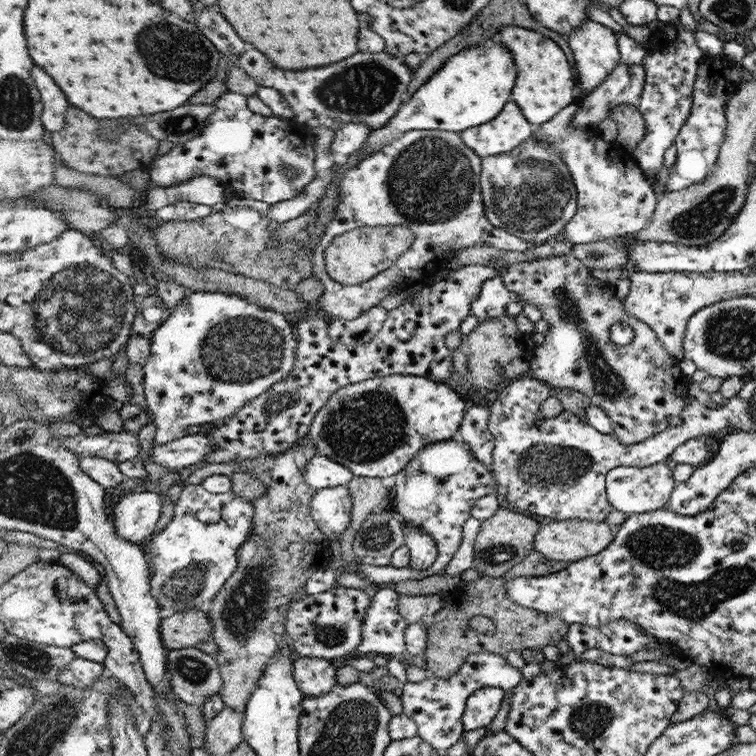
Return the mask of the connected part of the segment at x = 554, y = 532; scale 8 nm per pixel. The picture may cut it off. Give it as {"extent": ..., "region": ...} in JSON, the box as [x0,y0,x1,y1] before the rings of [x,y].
{"extent":[535,519,615,564],"region":[[[568,519],[563,521],[545,521],[536,536],[535,550],[545,558],[564,564],[574,563],[603,552],[615,540],[615,528],[606,521],[594,522],[591,520]]]}

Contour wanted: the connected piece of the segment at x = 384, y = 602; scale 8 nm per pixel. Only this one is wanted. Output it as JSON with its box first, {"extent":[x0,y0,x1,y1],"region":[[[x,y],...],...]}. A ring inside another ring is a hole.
{"extent":[338,585,409,664],"region":[[[384,585],[377,587],[372,592],[369,610],[367,611],[366,619],[362,622],[362,642],[356,646],[356,650],[346,654],[346,656],[342,656],[338,660],[338,664],[360,656],[383,655],[399,657],[405,651],[404,631],[409,624],[397,610],[398,598],[398,592],[394,591],[393,586]]]}

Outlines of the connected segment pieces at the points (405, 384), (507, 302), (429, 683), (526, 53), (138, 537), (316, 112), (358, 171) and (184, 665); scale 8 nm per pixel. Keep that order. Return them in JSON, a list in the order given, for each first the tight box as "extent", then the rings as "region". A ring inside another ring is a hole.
[{"extent":[308,375,464,479],"region":[[[390,375],[340,388],[315,416],[308,436],[320,455],[343,464],[354,476],[386,479],[408,466],[427,444],[457,437],[464,412],[464,399],[446,383],[423,376]]]},{"extent":[471,276,527,322],"region":[[[494,276],[484,282],[476,300],[472,300],[471,314],[482,322],[484,319],[498,316],[516,316],[523,314],[527,302],[508,290],[501,276]]]},{"extent":[403,651,523,752],"region":[[[490,651],[472,653],[464,661],[456,675],[442,680],[437,677],[426,677],[422,682],[407,682],[403,687],[403,714],[411,718],[417,726],[417,735],[431,744],[439,752],[445,752],[462,739],[463,724],[461,721],[468,697],[474,691],[484,687],[498,687],[505,692],[514,689],[523,680],[521,670],[514,668],[502,655]]]},{"extent":[494,25,574,126],"region":[[[502,25],[494,35],[496,40],[500,40],[500,44],[508,48],[508,52],[512,52],[511,56],[518,68],[518,80],[512,92],[512,100],[523,110],[523,116],[532,126],[549,122],[574,102],[572,68],[554,40],[546,38],[541,32],[516,25]]]},{"extent":[113,491,164,544],"region":[[[143,491],[125,493],[116,505],[113,520],[119,534],[133,544],[141,544],[158,528],[164,514],[164,499],[160,493]]]},{"extent":[239,50,414,131],"region":[[[250,50],[240,56],[239,68],[245,71],[259,86],[275,89],[285,102],[291,105],[294,121],[308,128],[328,127],[336,131],[342,124],[366,124],[371,128],[386,125],[398,113],[402,105],[402,94],[406,93],[414,72],[404,60],[386,52],[358,54],[338,64],[314,70],[288,72],[274,68],[274,64],[258,50]]]},{"extent":[311,130,536,321],"region":[[[438,130],[408,131],[388,143],[388,146],[384,146],[383,150],[370,154],[350,167],[350,170],[347,170],[340,180],[341,198],[338,207],[334,208],[332,222],[326,224],[324,234],[318,238],[318,244],[311,253],[315,275],[324,287],[324,294],[316,300],[315,309],[327,319],[350,321],[360,313],[376,306],[388,294],[406,290],[415,284],[424,284],[432,275],[445,270],[455,255],[465,248],[474,245],[490,245],[499,249],[524,252],[536,247],[536,245],[528,244],[526,240],[496,227],[488,220],[483,204],[482,188],[480,188],[482,172],[482,158],[464,142],[460,134]],[[382,225],[408,227],[414,233],[414,240],[410,244],[410,248],[390,268],[379,272],[375,277],[361,282],[359,285],[345,285],[332,279],[326,270],[324,259],[325,250],[330,243],[350,229]]]},{"extent":[168,647,223,706],"region":[[[192,647],[171,649],[168,658],[174,692],[180,699],[190,704],[196,704],[196,706],[204,706],[214,694],[221,694],[223,692],[223,670],[216,655],[207,654],[198,649],[198,647]]]}]

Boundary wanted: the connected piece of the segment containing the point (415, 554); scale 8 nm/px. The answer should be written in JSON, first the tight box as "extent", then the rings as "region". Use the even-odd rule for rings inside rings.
{"extent":[403,525,438,572],"region":[[[403,525],[404,545],[409,549],[411,564],[408,570],[416,572],[427,571],[438,559],[438,549],[432,536],[423,531],[422,527]]]}

